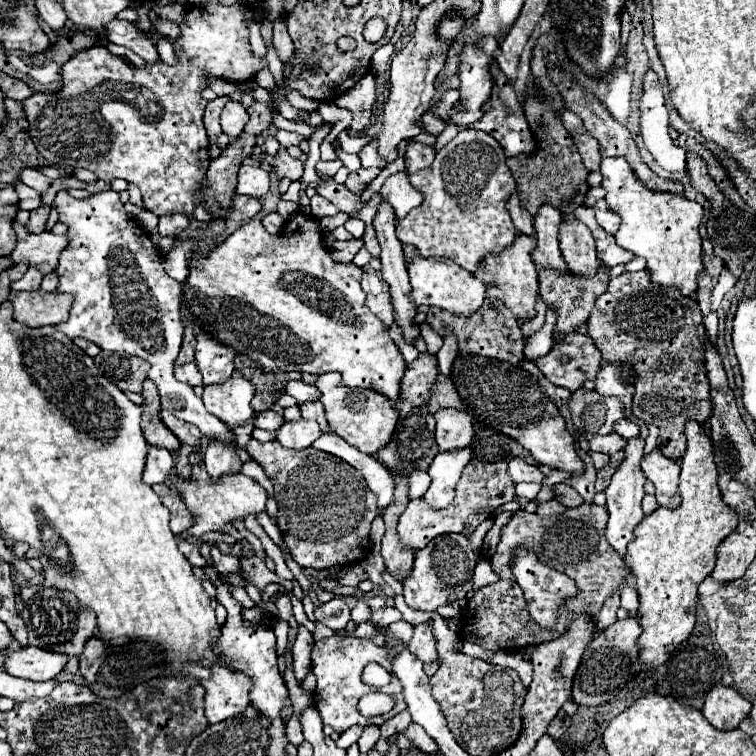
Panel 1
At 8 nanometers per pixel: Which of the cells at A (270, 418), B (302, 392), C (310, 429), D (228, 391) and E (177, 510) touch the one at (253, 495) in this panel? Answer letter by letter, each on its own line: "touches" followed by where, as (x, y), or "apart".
A: apart
B: apart
C: apart
D: apart
E: touches (187, 508)

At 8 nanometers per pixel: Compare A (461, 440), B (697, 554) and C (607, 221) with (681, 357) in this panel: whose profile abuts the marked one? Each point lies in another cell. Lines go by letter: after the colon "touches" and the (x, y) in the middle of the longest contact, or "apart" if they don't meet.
A: apart
B: touches (686, 437)
C: apart

